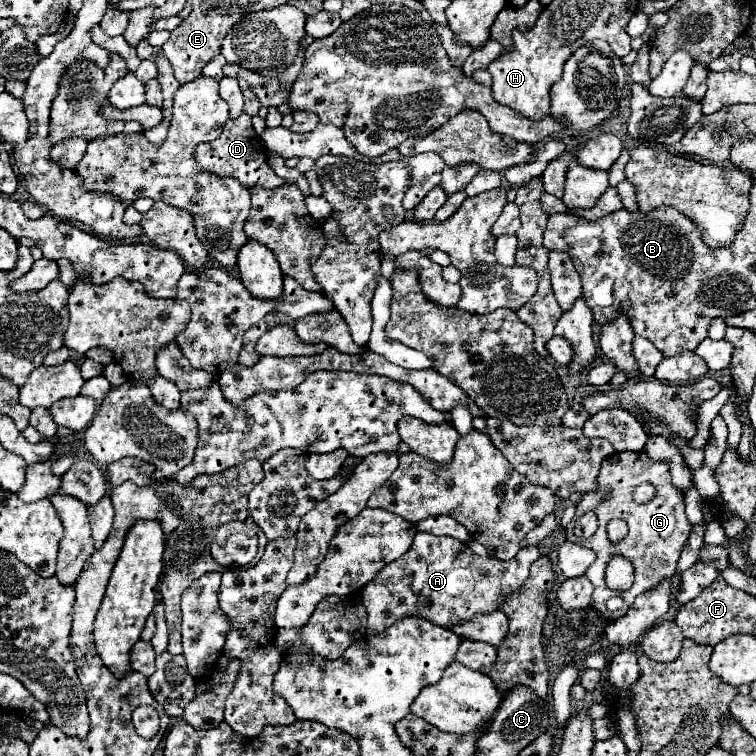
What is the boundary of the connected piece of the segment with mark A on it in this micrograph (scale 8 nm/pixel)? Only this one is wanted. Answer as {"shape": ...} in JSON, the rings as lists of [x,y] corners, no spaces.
{"shape":[[[417,533],[413,539],[413,545],[409,547],[407,553],[403,553],[395,563],[389,563],[375,575],[371,583],[365,585],[363,589],[363,605],[367,607],[367,633],[377,635],[381,631],[387,631],[393,623],[399,619],[413,615],[413,617],[423,617],[431,623],[437,623],[445,629],[455,627],[459,621],[467,621],[475,615],[487,615],[491,611],[497,611],[503,607],[509,595],[519,593],[521,585],[529,577],[529,567],[531,563],[539,557],[537,547],[527,547],[515,555],[515,559],[509,561],[499,561],[495,557],[479,557],[475,555],[465,543],[453,539],[453,537],[437,537],[437,535],[427,535],[427,533]]]}

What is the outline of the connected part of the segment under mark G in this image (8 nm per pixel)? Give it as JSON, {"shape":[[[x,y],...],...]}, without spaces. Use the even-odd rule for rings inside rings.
{"shape":[[[623,451],[623,453],[611,455],[609,459],[603,461],[601,471],[599,471],[599,477],[597,477],[597,483],[607,483],[607,491],[609,491],[607,497],[595,495],[595,493],[585,493],[583,499],[577,503],[575,519],[565,527],[565,533],[567,533],[567,539],[569,541],[579,543],[583,547],[589,547],[589,549],[593,549],[597,553],[595,563],[585,573],[585,577],[595,587],[591,607],[595,607],[597,611],[601,611],[601,615],[605,615],[609,621],[615,621],[615,619],[623,617],[623,611],[627,611],[633,605],[633,601],[635,601],[637,595],[655,589],[661,581],[667,581],[667,579],[671,579],[675,575],[675,567],[677,567],[679,555],[681,555],[681,551],[683,551],[683,547],[685,547],[685,543],[687,543],[687,539],[691,535],[691,523],[685,517],[683,491],[677,489],[671,483],[669,463],[667,461],[653,461],[645,451]],[[639,483],[659,483],[659,495],[655,495],[649,503],[641,503],[641,505],[635,503],[633,501],[633,491],[635,491],[635,487]],[[587,511],[593,511],[597,515],[599,527],[597,527],[597,531],[589,539],[575,537],[575,533],[573,533],[575,521],[581,515],[585,515]],[[611,519],[623,519],[629,525],[627,537],[621,539],[619,543],[611,543],[607,539],[607,523]],[[615,553],[631,559],[631,563],[635,567],[633,587],[629,591],[623,591],[623,593],[611,591],[605,585],[605,579],[603,579],[603,565]],[[613,595],[623,597],[623,601],[625,601],[623,609],[619,609],[619,611],[607,611],[605,609],[605,601],[609,597],[613,597]]]}

